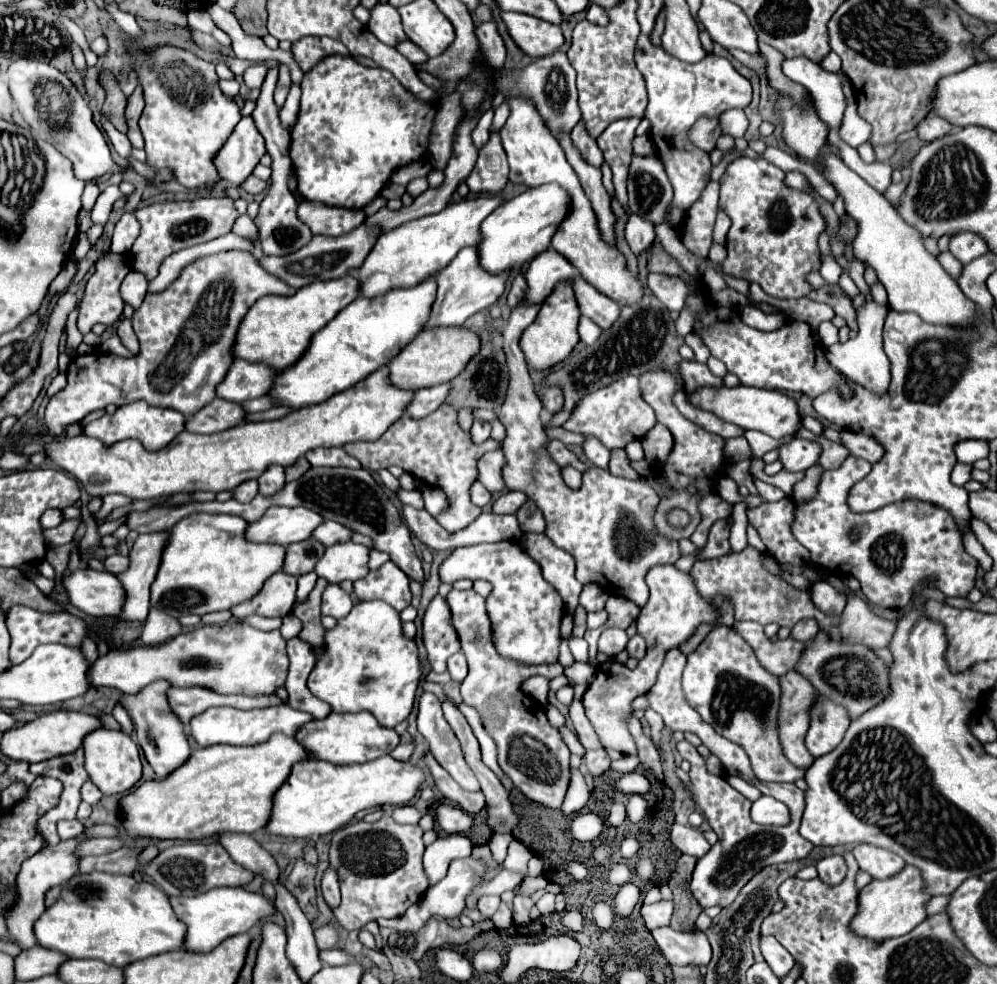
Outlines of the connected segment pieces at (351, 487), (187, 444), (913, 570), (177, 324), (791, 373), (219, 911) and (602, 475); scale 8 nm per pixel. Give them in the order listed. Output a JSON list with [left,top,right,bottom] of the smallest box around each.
[[126,468,424,584],[46,368,414,500],[792,456,978,608],[42,252,296,434],[686,284,850,398],[170,888,274,952],[498,306,680,608]]

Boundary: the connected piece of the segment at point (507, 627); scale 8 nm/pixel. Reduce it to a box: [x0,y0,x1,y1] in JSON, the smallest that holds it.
[440,542,564,664]

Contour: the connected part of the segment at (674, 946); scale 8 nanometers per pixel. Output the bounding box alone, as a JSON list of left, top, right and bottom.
[652,926,712,966]

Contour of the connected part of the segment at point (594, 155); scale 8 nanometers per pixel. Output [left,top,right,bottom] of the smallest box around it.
[572,120,604,166]

